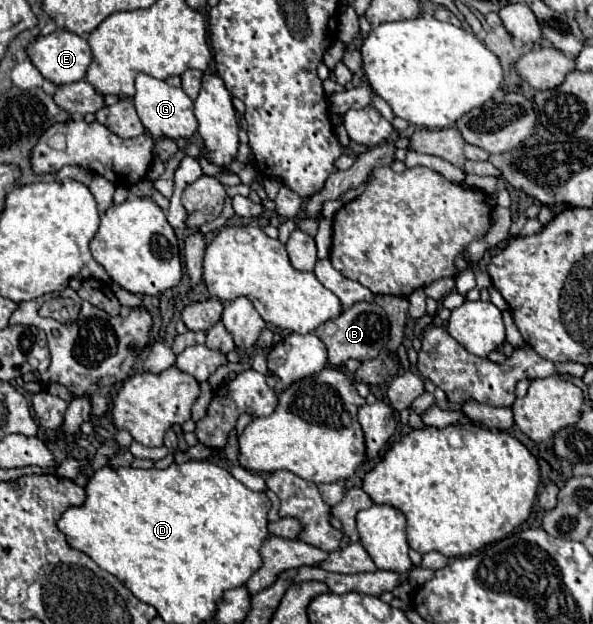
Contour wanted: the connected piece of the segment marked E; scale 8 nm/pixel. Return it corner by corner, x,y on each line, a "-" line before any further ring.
65,29
37,37
27,47
27,55
39,73
55,85
67,85
83,79
93,59
87,39

